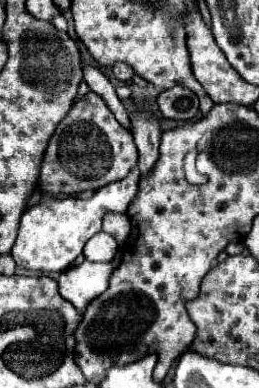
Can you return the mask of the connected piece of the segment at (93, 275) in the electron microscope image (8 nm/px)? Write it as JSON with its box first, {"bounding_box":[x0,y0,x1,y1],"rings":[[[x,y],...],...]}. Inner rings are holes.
{"bounding_box":[60,262,114,312],"rings":[[[88,262],[68,268],[60,274],[60,294],[84,312],[86,306],[108,288],[110,274],[114,272],[112,262]]]}

